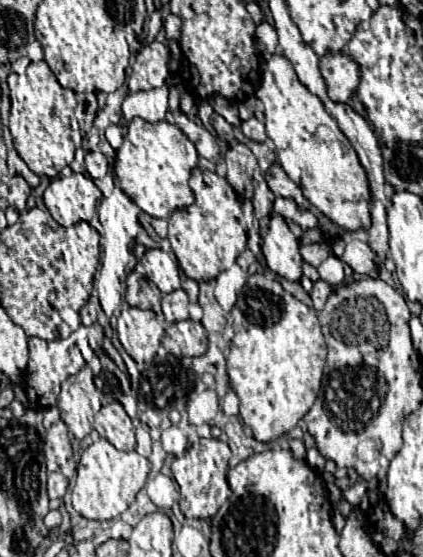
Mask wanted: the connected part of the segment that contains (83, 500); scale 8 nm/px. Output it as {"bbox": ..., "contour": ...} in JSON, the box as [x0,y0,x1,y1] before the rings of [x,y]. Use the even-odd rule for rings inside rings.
{"bbox":[73,439,151,521],"contour":[[[99,439],[91,443],[81,455],[77,468],[77,481],[73,487],[73,509],[85,519],[109,521],[121,515],[135,501],[135,495],[145,485],[149,471],[151,463],[137,451],[123,453],[117,451],[107,439]]]}

